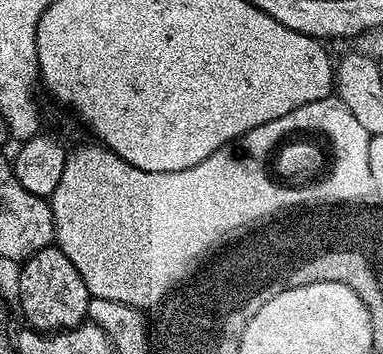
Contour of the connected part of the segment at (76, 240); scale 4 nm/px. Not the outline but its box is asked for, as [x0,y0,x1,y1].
[48,122,366,308]

